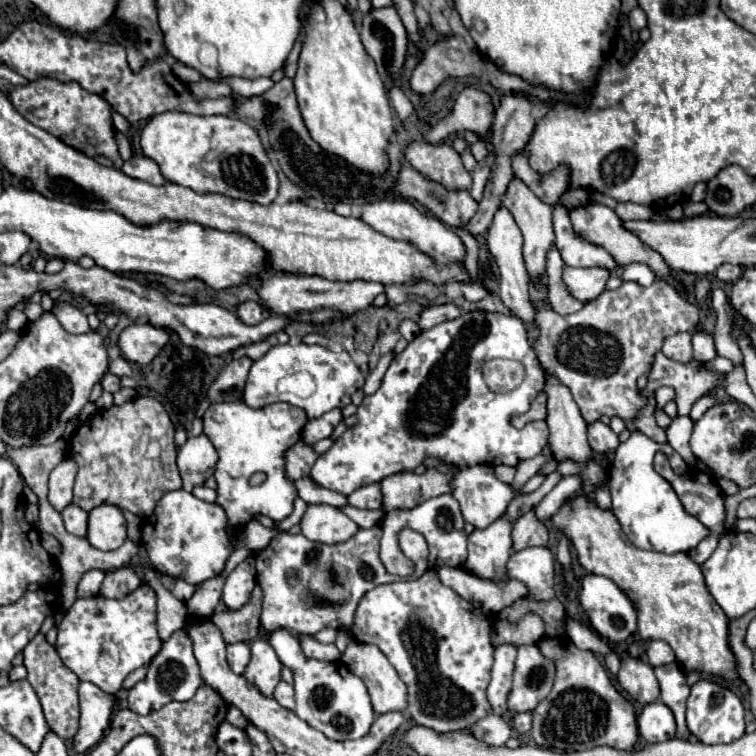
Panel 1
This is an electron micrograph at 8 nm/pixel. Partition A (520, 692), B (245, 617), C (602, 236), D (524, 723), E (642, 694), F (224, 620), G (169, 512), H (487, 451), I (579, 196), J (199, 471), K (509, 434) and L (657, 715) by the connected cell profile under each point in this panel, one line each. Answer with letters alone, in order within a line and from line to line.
A
B F
C
D
E
G
H K
I
J
L

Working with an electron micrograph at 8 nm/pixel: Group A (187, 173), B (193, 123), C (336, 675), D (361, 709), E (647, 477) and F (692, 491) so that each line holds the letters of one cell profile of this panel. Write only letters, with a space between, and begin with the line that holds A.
A B
C D
E
F

